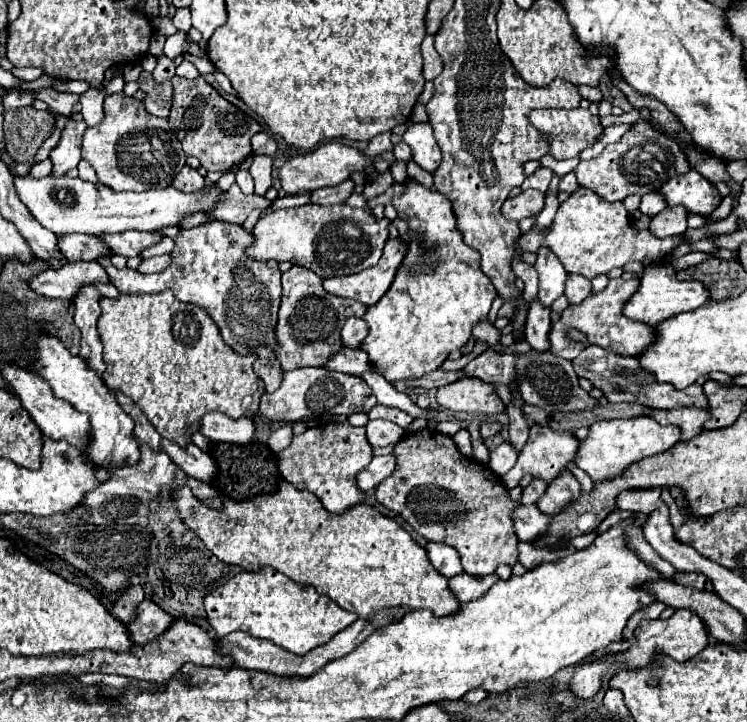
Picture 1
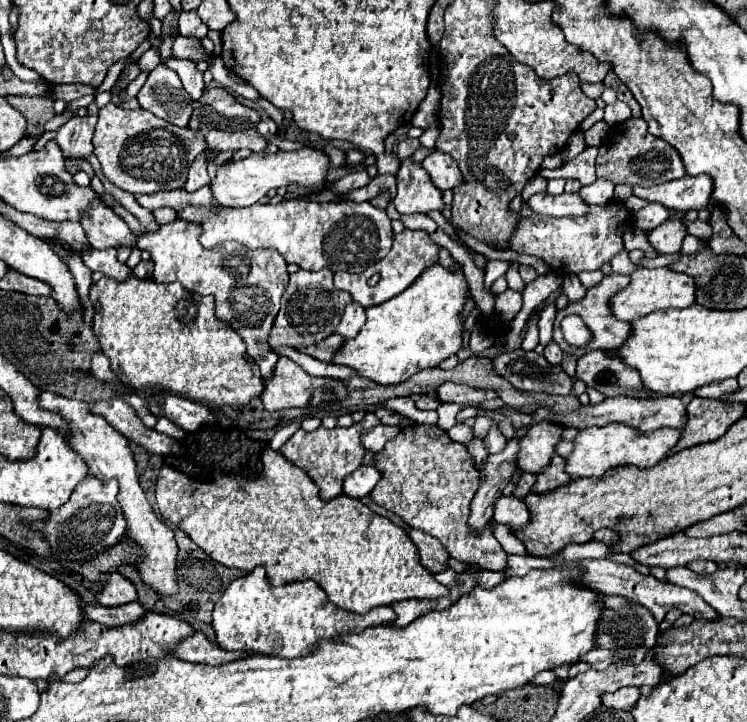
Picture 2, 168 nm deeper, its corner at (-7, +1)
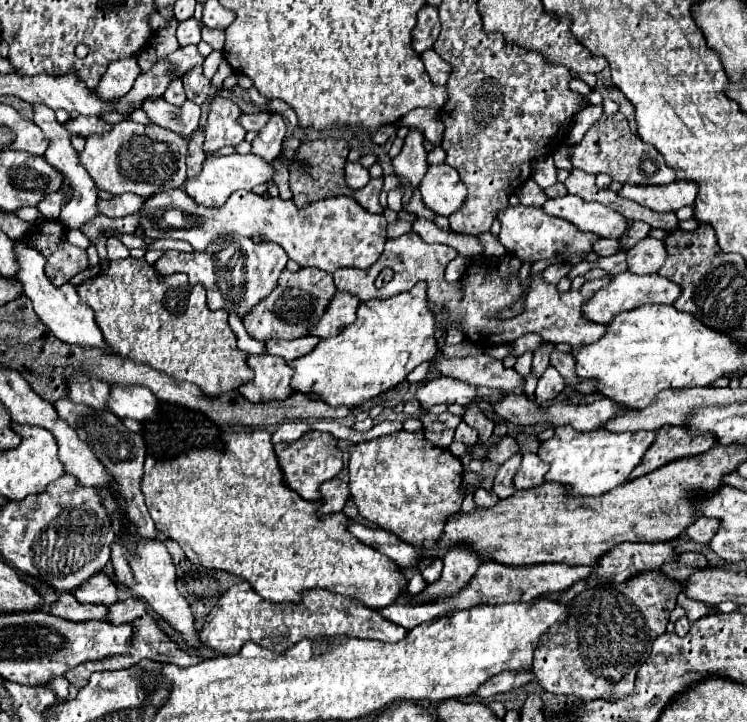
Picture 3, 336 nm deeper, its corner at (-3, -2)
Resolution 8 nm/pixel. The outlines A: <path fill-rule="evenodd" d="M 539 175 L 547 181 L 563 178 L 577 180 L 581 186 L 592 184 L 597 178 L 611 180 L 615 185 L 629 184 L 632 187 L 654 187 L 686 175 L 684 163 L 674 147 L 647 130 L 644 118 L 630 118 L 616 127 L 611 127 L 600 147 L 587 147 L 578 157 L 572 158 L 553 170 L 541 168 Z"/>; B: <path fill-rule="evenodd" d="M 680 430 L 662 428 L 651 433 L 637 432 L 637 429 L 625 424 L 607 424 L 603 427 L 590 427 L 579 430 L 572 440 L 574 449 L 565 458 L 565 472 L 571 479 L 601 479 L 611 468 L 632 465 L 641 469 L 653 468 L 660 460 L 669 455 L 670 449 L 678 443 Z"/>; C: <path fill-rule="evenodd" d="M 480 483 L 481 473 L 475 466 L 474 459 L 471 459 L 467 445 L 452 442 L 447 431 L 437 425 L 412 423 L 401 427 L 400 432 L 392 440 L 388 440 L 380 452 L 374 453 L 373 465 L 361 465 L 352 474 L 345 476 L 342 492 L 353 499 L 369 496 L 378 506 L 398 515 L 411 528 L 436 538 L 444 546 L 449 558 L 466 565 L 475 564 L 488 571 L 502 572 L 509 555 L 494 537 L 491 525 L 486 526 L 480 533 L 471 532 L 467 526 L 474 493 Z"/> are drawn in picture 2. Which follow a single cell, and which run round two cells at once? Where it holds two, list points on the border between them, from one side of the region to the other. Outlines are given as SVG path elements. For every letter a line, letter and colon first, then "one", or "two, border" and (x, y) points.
A: two, border (598, 147), (594, 161), (594, 170), (597, 177)
B: one
C: two, border (373, 464), (380, 477), (370, 489), (369, 495)

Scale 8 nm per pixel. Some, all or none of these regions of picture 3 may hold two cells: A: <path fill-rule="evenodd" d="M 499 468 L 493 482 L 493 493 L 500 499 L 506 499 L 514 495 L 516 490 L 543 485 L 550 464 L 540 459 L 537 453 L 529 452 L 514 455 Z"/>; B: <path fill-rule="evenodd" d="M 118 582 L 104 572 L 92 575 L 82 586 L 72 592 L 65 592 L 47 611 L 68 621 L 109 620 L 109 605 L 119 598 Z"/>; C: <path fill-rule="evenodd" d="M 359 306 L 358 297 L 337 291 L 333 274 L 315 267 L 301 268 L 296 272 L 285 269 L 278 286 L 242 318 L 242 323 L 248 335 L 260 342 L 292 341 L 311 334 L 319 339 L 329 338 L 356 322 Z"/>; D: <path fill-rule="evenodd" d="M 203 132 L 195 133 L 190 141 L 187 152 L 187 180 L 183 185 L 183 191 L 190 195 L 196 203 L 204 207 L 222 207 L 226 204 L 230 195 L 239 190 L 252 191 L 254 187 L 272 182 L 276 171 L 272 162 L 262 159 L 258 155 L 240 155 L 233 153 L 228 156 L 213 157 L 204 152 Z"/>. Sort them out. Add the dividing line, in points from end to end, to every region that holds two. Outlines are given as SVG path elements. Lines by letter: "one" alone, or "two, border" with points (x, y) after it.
A: two, border (523, 455), (520, 466), (513, 476), (513, 485), (517, 489)
B: two, border (72, 592), (79, 601), (84, 603), (99, 603), (108, 606)
C: two, border (337, 291), (329, 301), (322, 316), (310, 330), (311, 333)
D: two, border (208, 155), (197, 175), (194, 178), (187, 179)

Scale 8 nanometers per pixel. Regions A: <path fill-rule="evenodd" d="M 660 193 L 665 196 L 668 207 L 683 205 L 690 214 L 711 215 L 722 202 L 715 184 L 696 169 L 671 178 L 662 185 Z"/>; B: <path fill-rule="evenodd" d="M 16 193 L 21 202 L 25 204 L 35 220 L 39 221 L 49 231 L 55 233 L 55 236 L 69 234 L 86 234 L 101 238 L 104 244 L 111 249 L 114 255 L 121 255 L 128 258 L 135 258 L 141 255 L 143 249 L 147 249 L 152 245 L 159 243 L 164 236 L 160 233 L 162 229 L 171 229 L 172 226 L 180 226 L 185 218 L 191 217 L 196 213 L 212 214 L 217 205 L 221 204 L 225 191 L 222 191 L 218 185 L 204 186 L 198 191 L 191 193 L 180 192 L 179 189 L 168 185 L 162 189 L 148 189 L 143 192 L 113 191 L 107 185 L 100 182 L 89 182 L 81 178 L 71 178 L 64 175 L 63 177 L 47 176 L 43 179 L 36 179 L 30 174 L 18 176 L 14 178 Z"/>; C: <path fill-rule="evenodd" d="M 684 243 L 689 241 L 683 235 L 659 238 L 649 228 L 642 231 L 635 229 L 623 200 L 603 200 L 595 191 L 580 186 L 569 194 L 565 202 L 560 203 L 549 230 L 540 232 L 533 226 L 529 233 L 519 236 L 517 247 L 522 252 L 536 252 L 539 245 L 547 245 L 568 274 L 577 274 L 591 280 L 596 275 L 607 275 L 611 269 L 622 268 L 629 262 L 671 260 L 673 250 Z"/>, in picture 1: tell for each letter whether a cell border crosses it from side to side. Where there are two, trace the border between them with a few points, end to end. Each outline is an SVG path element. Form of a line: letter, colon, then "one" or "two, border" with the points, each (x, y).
A: one
B: two, border (159, 232), (127, 230), (103, 234), (100, 237)
C: one

